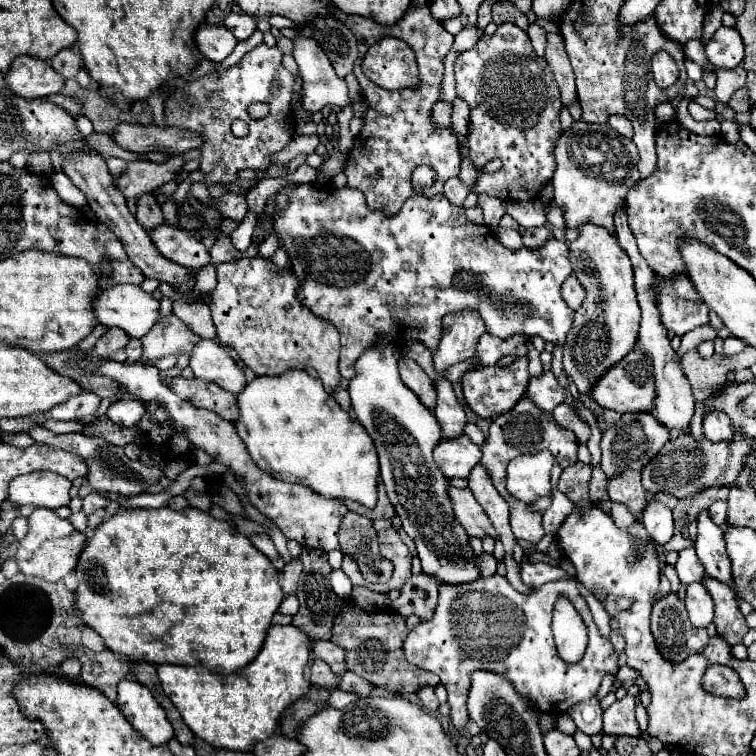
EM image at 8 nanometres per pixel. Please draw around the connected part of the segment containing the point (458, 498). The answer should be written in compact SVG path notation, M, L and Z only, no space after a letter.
M450 485L448 497L452 499L456 519L460 519L460 525L468 531L468 535L472 535L472 537L492 535L496 539L496 531L494 531L488 515L484 515L484 509L474 499L470 489L456 489Z

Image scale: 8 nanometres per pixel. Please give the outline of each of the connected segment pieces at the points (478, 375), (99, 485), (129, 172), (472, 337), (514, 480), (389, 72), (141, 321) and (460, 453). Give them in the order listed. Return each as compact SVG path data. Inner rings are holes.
M518 357L512 365L508 367L480 367L474 371L464 373L462 377L462 391L464 391L464 399L468 403L468 407L480 415L480 417L496 417L504 411L510 411L524 395L526 391L526 383L530 379L528 373L528 357Z
M32 427L28 431L36 439L36 443L42 443L46 447L56 447L56 449L66 449L72 451L74 455L82 457L84 463L88 465L88 483L96 491L108 491L108 493L120 493L120 495L140 495L146 493L146 489L162 477L162 471L158 467L148 467L138 461L132 461L124 455L122 447L116 447L100 437L84 437L80 433L68 433L68 435L54 435L46 427Z
M174 157L166 163L130 161L126 171L120 177L114 177L114 185L124 195L124 199L134 199L140 193L154 191L156 187L174 179L182 171L182 165L182 157Z
M474 311L446 315L442 319L440 343L430 351L436 377L446 379L446 371L452 365L472 357L482 333L486 333L486 325Z
M538 451L534 455L520 455L508 463L506 471L506 489L508 493L532 505L540 497L548 497L550 489L550 471L554 463L550 451Z
M392 37L382 39L368 49L362 61L362 71L382 89L418 87L420 83L412 47Z
M114 285L98 293L92 309L100 325L120 327L140 339L158 321L158 305L160 301L138 285Z
M460 435L456 439L442 439L434 447L436 465L448 479L468 477L470 469L480 461L480 457L482 451L466 435Z

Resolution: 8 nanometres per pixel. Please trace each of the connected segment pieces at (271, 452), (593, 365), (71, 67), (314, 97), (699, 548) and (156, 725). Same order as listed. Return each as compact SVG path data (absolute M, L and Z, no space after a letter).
M284 371L284 375L258 375L236 397L240 419L234 427L238 437L246 443L252 461L268 475L312 487L316 493L330 499L354 499L366 507L376 505L378 455L366 429L358 421L350 421L348 413L336 399L324 391L320 379L312 379L306 371Z
M584 223L578 227L578 239L568 243L568 247L574 277L586 289L586 299L574 313L572 331L564 343L564 371L580 389L584 405L596 415L600 407L588 399L588 389L608 367L618 363L628 351L634 349L634 343L638 341L636 331L640 323L640 307L636 303L630 259L614 233L610 233L606 227Z
M64 49L64 51L60 51L50 63L52 63L52 67L54 67L62 77L70 79L70 77L76 77L78 69L82 67L82 57L80 57L78 51Z
M308 37L294 39L294 59L296 59L298 69L300 69L300 75L304 79L304 85L302 85L302 107L310 115L316 113L316 111L320 111L324 105L344 107L348 103L346 81L336 75L332 63L328 61L328 57L324 55L324 51L320 49L320 45L314 39L308 39Z
M708 509L700 511L696 515L698 523L698 539L696 539L696 553L702 565L706 567L708 575L722 581L730 583L730 559L724 547L724 531L710 519Z
M136 679L118 683L118 707L130 725L140 731L152 745L164 745L174 737L166 711L158 705L152 691Z

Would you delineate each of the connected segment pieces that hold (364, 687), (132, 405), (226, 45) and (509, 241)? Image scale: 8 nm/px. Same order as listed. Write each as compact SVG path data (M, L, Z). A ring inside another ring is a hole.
M344 671L344 675L340 677L340 683L338 683L338 687L336 687L336 689L340 689L340 691L354 691L354 693L358 693L358 695L366 697L366 695L370 695L372 687L374 687L372 683L368 683L366 679L358 677L356 673Z
M126 399L126 401L116 401L108 407L108 417L110 421L114 421L116 425L124 425L124 427L130 427L130 425L136 425L140 423L140 419L144 417L146 413L146 405L138 399Z
M202 23L194 33L194 43L206 59L220 63L232 53L238 39L224 25Z
M496 227L494 229L494 235L496 239L504 245L504 247L510 247L510 249L520 249L522 247L522 237L516 229L504 229L504 227Z

